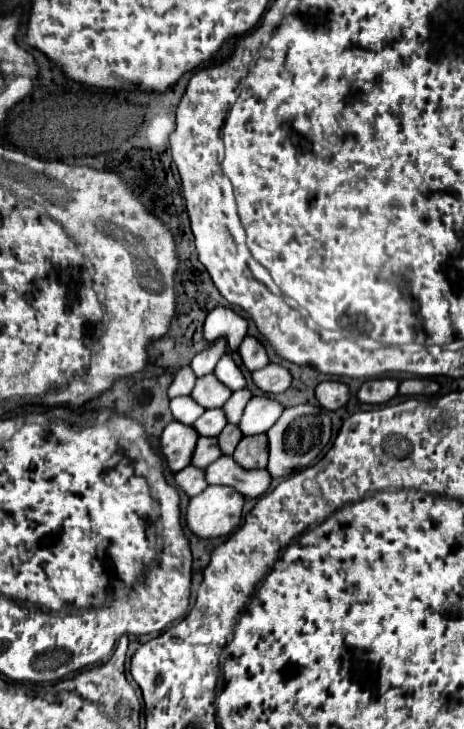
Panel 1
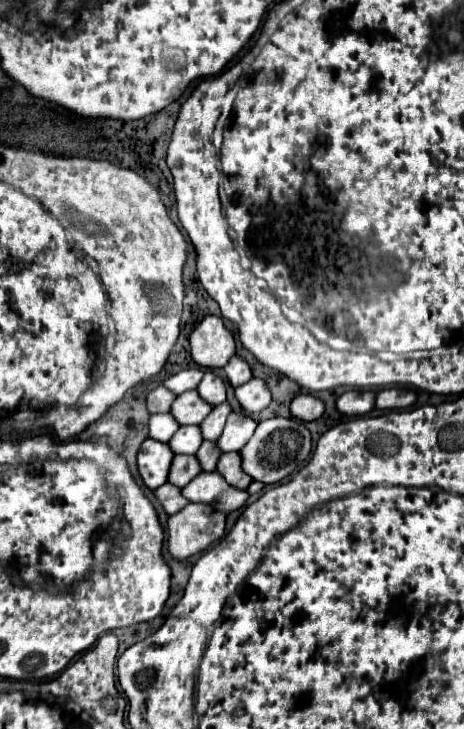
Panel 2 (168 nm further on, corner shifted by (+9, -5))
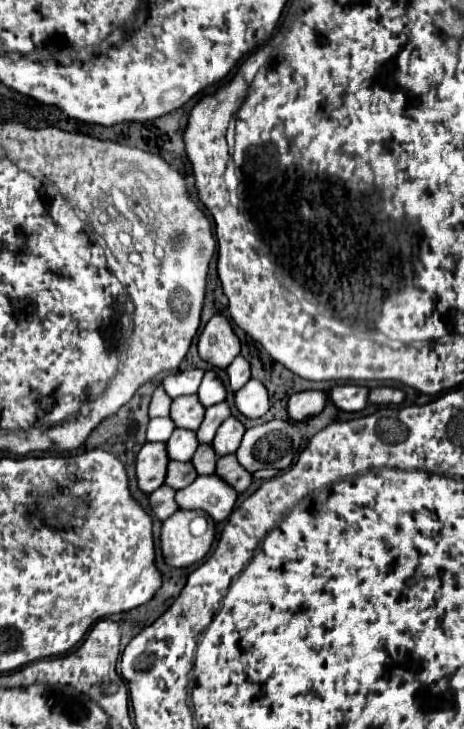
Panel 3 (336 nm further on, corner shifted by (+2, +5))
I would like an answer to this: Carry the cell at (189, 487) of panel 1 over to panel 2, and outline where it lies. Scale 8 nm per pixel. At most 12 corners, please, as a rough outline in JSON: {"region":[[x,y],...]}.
{"region":[[165,483],[155,489],[155,497],[167,515],[187,505],[181,489]]}

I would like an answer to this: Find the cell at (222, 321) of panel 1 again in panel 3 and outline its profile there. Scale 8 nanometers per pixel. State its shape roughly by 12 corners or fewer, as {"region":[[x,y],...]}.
{"region":[[216,313],[198,337],[198,353],[226,369],[240,353],[230,321]]}

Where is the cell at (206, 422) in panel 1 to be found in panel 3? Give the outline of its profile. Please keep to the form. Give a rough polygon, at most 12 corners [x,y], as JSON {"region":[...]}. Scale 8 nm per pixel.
{"region":[[176,429],[166,441],[168,457],[190,461],[198,447],[196,431]]}

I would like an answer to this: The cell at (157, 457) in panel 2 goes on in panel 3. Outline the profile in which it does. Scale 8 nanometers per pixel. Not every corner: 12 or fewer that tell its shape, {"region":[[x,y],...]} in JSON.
{"region":[[146,443],[136,457],[138,487],[156,491],[168,469],[164,443]]}

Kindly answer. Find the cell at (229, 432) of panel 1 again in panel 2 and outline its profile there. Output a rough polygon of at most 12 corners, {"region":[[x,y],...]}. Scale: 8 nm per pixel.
{"region":[[213,441],[197,451],[201,471],[215,471],[221,451]]}

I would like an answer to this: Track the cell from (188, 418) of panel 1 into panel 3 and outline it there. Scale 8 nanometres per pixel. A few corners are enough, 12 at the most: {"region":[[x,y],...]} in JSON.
{"region":[[170,417],[148,423],[148,441],[168,441],[176,425]]}

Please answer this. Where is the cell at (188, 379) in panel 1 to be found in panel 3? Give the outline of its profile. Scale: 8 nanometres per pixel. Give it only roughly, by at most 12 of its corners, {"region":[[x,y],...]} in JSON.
{"region":[[158,385],[150,403],[150,417],[170,413],[170,395]]}

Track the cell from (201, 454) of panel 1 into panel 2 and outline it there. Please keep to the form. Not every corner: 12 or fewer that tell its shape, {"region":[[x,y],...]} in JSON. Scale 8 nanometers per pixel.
{"region":[[175,455],[167,481],[183,489],[199,473],[195,455]]}

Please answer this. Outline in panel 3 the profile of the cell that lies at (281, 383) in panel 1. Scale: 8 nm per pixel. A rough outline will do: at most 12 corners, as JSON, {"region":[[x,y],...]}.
{"region":[[250,379],[236,391],[236,407],[256,419],[270,409],[268,389]]}

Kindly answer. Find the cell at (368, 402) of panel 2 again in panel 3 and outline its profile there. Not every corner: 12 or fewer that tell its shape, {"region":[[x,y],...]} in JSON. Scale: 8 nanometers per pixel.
{"region":[[338,385],[328,397],[342,411],[362,411],[370,389]]}

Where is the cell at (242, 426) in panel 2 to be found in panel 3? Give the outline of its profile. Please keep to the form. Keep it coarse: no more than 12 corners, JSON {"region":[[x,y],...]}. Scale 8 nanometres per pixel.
{"region":[[228,417],[212,447],[218,455],[236,453],[244,437],[238,417]]}

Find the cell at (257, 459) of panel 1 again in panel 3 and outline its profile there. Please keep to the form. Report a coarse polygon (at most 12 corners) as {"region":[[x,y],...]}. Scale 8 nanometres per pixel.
{"region":[[222,455],[216,473],[238,493],[252,483],[236,455]]}

